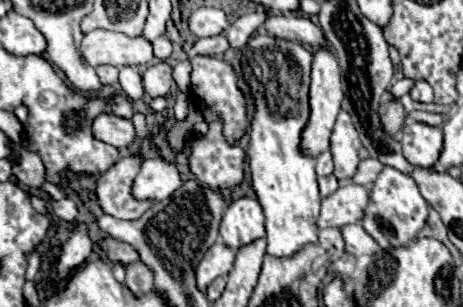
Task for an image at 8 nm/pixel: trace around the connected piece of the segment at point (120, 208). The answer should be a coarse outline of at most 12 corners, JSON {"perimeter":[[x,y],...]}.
{"perimeter":[[120,158],[96,180],[102,212],[134,220],[154,204],[132,184],[144,158]]}

